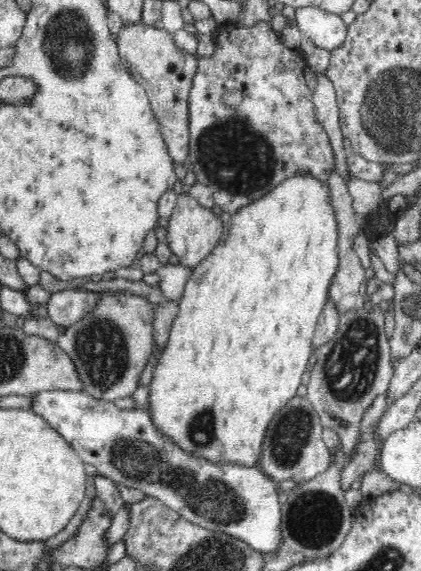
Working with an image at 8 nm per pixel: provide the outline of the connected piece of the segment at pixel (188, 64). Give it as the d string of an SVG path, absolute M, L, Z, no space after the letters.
M141 22L125 25L115 36L118 54L130 76L141 84L150 100L164 143L175 165L181 169L189 156L189 94L195 74L195 56L179 49L173 34Z

